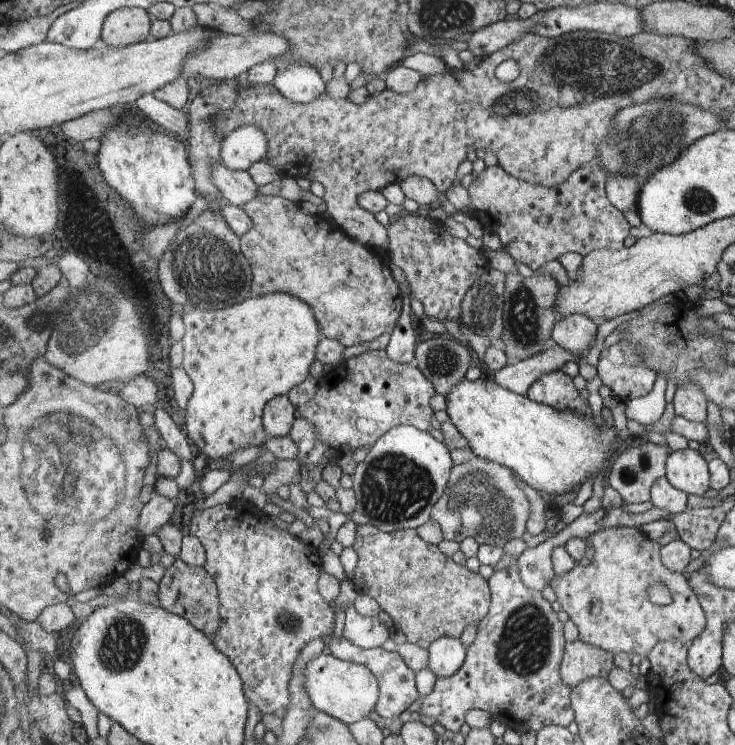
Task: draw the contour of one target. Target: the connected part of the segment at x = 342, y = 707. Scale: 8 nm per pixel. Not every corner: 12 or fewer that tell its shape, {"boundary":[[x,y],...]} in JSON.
{"boundary":[[321,653],[305,665],[315,709],[348,725],[376,711],[367,666]]}

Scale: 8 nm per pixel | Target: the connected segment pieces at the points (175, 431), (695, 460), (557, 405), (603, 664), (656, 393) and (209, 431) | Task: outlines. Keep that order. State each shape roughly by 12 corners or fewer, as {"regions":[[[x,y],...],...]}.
{"regions":[[[159,406],[155,427],[163,443],[191,460],[193,448],[169,412]],[[689,447],[673,451],[666,477],[675,488],[703,496],[707,462]],[[543,374],[529,396],[559,412],[593,418],[571,375]],[[567,642],[563,682],[575,687],[587,678],[606,677],[615,667],[605,649]],[[655,373],[651,394],[625,403],[626,420],[650,425],[667,408],[667,378]],[[284,292],[185,308],[188,435],[224,461],[270,438],[323,334]]]}

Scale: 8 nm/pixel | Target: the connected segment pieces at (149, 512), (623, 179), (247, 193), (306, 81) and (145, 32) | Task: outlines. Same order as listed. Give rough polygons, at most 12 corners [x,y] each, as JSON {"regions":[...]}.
{"regions":[[[155,493],[144,505],[139,532],[158,534],[175,514],[175,499]],[[609,174],[607,192],[621,211],[637,210],[641,181]],[[215,166],[215,186],[239,207],[260,194],[249,171]],[[309,64],[278,71],[274,84],[295,102],[310,105],[325,94],[325,80]],[[121,7],[107,16],[102,39],[113,48],[152,35],[147,9]]]}

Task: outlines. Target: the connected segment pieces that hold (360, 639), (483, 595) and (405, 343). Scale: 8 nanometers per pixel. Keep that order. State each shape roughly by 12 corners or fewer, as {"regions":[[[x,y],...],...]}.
{"regions":[[[346,610],[343,635],[364,649],[383,646],[389,632],[377,616]],[[360,526],[353,583],[428,649],[490,613],[490,582],[417,530]],[[405,294],[402,317],[385,348],[397,364],[416,361],[421,338],[411,316],[412,294]]]}

